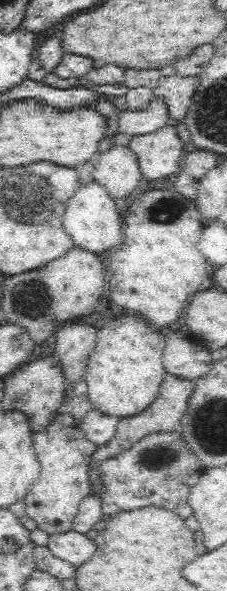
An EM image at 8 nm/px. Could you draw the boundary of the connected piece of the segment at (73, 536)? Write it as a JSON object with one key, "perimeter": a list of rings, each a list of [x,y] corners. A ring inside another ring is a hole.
{"perimeter":[[[74,529],[49,535],[47,547],[55,557],[75,567],[79,567],[83,562],[92,558],[96,552],[95,541]]]}

